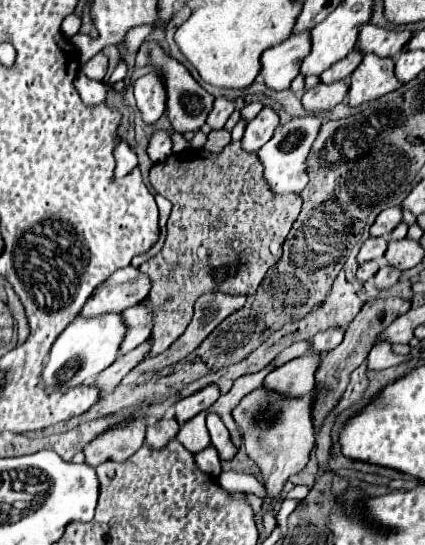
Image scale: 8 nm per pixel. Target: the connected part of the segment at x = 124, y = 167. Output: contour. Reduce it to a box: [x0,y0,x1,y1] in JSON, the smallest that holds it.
[115,141,137,177]

